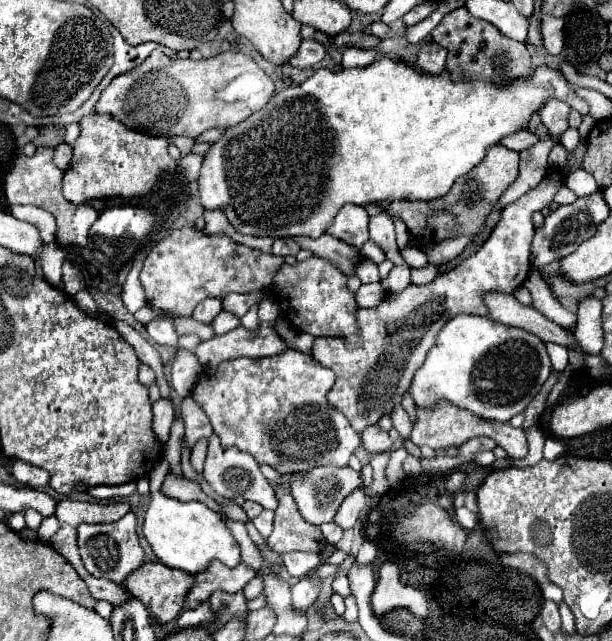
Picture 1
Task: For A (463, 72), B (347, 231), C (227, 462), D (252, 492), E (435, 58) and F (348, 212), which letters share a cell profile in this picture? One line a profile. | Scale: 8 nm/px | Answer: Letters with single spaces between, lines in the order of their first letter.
A
B F
C D
E

